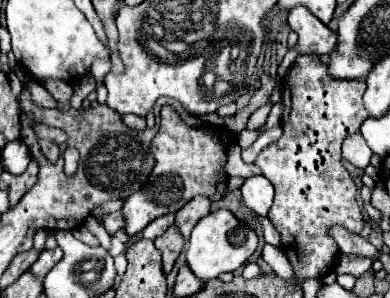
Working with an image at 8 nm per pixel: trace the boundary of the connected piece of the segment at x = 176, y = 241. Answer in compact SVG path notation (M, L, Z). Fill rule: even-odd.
M173 225L169 231L165 231L165 235L155 239L155 245L159 247L161 255L163 255L163 271L169 273L177 255L181 253L183 247L183 235L177 231L177 227Z

